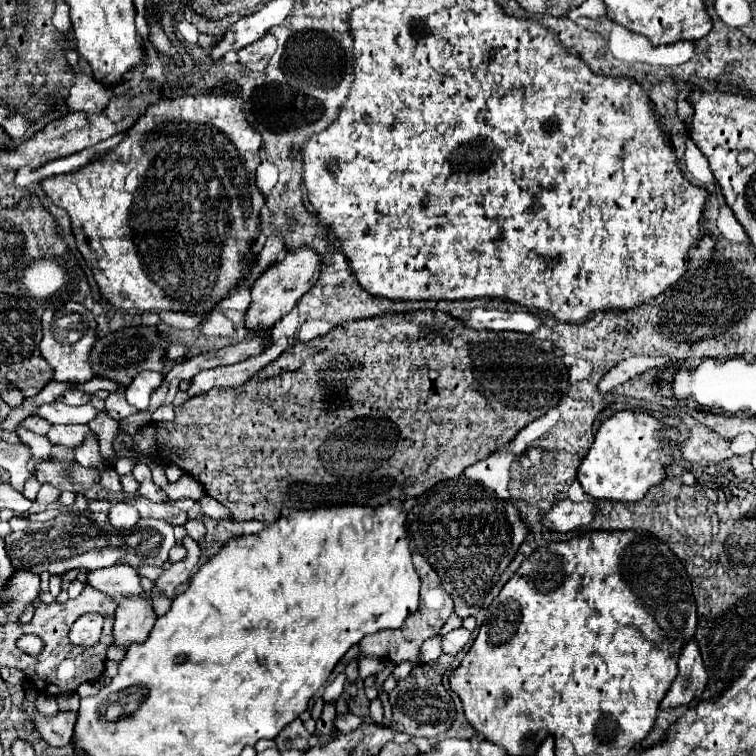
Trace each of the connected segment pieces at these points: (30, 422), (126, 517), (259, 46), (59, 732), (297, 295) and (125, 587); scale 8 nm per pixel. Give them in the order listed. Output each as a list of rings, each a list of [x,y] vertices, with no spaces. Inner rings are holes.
[[[32,416],[32,418],[24,420],[22,424],[24,424],[28,430],[32,430],[32,432],[36,432],[36,434],[42,434],[42,436],[44,436],[44,434],[50,430],[50,426],[52,426],[52,424],[50,424],[48,420],[44,420],[42,416]]]
[[[120,502],[110,508],[110,524],[114,528],[132,528],[138,522],[140,514],[132,504]]]
[[[264,34],[258,42],[252,42],[250,46],[244,46],[238,50],[238,62],[250,70],[262,72],[272,58],[276,50],[276,38],[272,34]]]
[[[26,688],[24,694],[26,694],[26,698],[22,704],[22,710],[30,716],[30,722],[34,724],[34,730],[40,734],[40,738],[48,746],[70,744],[70,734],[74,732],[76,714],[74,712],[60,712],[58,716],[52,716],[52,718],[40,716],[36,710],[36,690]]]
[[[298,248],[294,252],[288,252],[282,262],[276,262],[274,266],[270,266],[254,282],[252,302],[250,302],[250,308],[248,308],[246,318],[244,318],[246,328],[252,334],[262,336],[264,340],[270,340],[272,326],[278,320],[282,320],[296,306],[296,302],[316,284],[318,276],[320,276],[320,258],[318,258],[318,254],[314,254],[310,248]]]
[[[110,566],[88,572],[88,584],[112,598],[126,598],[130,594],[142,594],[140,576],[132,566]]]

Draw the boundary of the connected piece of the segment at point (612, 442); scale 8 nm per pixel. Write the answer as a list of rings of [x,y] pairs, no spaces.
[[[616,412],[596,432],[594,444],[576,470],[584,492],[596,500],[638,502],[646,492],[664,480],[664,466],[672,462],[672,450],[678,446],[678,432],[646,412]]]

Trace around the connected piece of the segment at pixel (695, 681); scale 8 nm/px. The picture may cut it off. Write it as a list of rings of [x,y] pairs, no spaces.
[[[690,638],[684,644],[684,648],[680,650],[678,668],[680,668],[680,672],[678,672],[676,680],[672,682],[670,690],[666,692],[660,708],[690,704],[694,698],[698,698],[704,692],[708,676],[704,670],[704,662],[702,662],[696,638]]]

